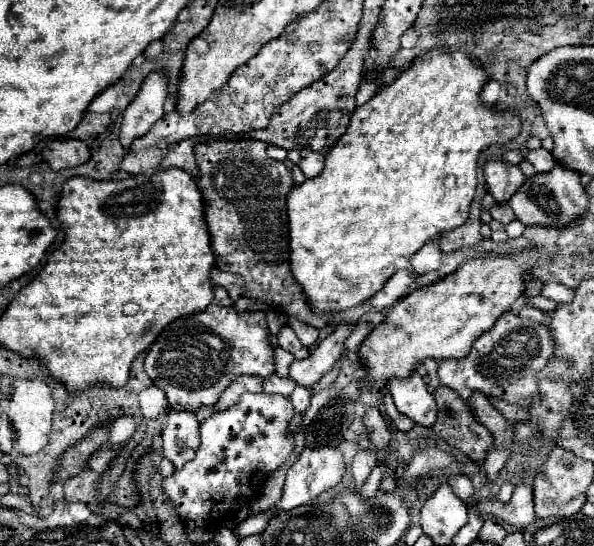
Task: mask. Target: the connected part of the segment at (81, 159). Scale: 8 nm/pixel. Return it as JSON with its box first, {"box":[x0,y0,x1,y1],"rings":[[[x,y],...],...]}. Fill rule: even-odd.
{"box":[41,139,89,171],"rings":[[[53,139],[41,151],[43,159],[53,171],[83,165],[89,159],[89,147],[79,139]]]}

